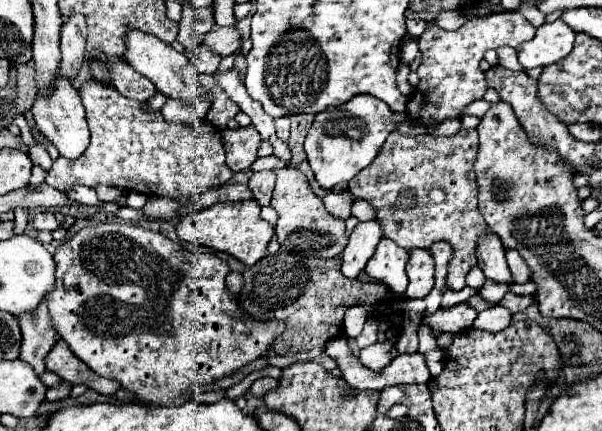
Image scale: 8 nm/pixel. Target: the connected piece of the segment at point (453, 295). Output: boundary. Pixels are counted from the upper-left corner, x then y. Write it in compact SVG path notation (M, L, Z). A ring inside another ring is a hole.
M465 286L460 291L446 288L441 302L442 308L451 308L459 303L467 301L470 297L479 294L479 290Z

